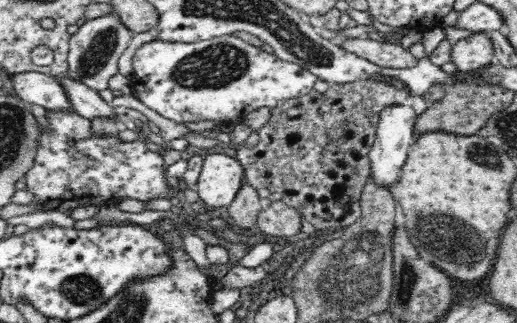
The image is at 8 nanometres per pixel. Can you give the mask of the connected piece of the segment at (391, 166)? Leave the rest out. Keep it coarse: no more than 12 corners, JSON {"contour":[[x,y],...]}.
{"contour":[[415,110],[380,111],[368,154],[372,179],[391,187],[415,141]]}

